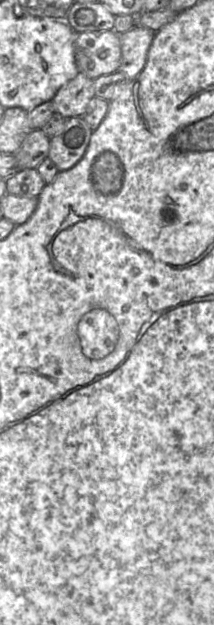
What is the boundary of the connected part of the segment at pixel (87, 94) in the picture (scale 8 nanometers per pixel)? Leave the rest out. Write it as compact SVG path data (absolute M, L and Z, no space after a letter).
M79 72L63 85L51 100L54 113L59 113L66 119L84 116L95 97L94 80Z

